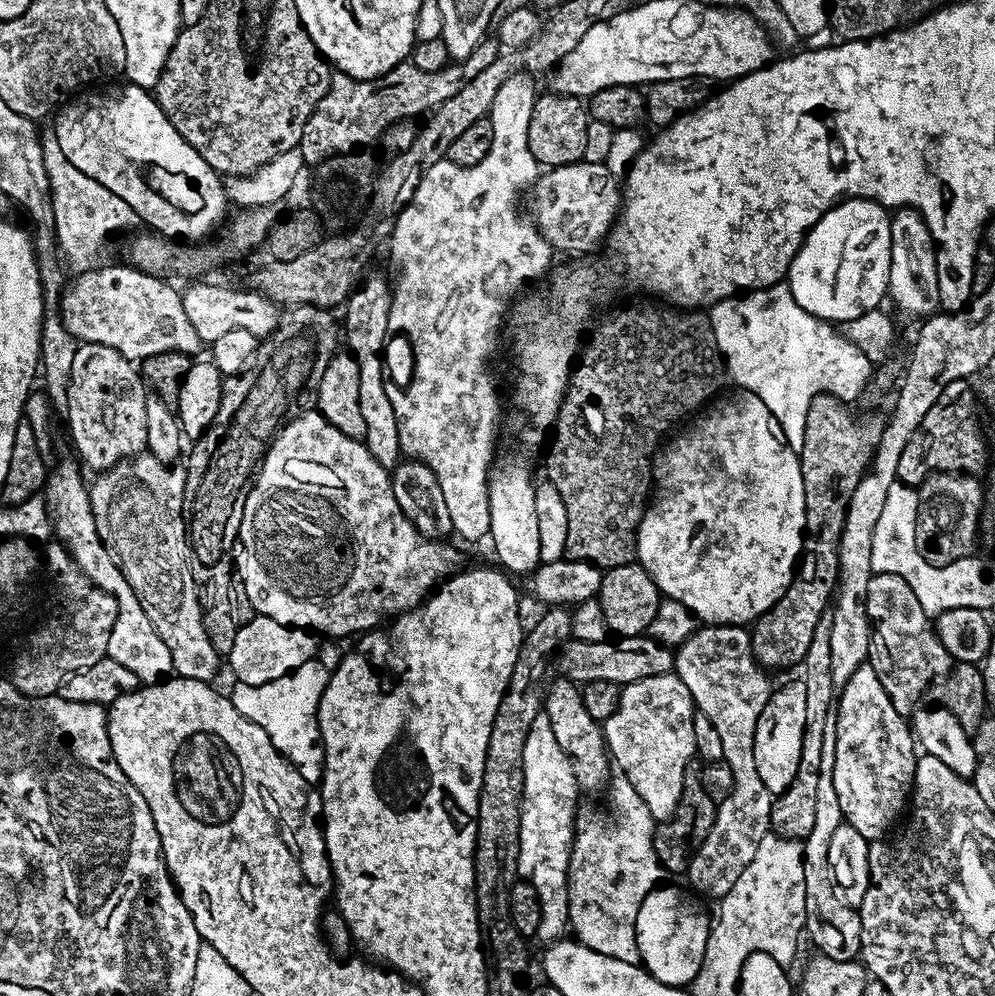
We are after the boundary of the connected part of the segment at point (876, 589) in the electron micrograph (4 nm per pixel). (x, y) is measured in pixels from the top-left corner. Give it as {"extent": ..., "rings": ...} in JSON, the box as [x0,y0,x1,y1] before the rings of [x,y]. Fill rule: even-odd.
{"extent":[866,574,954,718],"rings":[[[873,574],[870,578],[870,586],[866,586],[866,614],[868,623],[872,625],[872,643],[868,645],[867,663],[871,664],[874,674],[878,674],[878,680],[882,682],[882,690],[890,694],[890,702],[894,702],[894,710],[905,718],[911,717],[921,703],[920,695],[931,686],[952,671],[954,663],[952,655],[942,646],[942,642],[936,637],[936,629],[933,621],[922,610],[922,602],[914,590],[898,574]]]}

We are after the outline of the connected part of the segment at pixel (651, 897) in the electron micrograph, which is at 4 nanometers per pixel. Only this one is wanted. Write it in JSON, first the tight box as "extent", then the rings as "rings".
{"extent":[636,884,710,980],"rings":[[[672,884],[665,888],[653,886],[638,910],[636,949],[640,951],[639,963],[656,980],[659,976],[688,976],[695,980],[708,949],[710,916],[708,920],[703,906],[696,904],[695,895],[685,892]]]}

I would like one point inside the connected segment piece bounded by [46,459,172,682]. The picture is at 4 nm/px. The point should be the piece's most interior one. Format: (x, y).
(134, 643)

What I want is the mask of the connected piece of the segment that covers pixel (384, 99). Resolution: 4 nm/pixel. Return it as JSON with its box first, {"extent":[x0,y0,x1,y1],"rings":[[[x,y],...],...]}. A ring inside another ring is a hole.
{"extent":[298,38,497,165],"rings":[[[485,38],[478,46],[474,46],[474,50],[470,50],[470,58],[449,62],[442,70],[433,72],[418,70],[418,66],[410,62],[394,66],[379,80],[355,80],[345,72],[333,71],[326,94],[320,99],[302,130],[298,147],[305,165],[323,165],[337,154],[348,154],[359,149],[356,148],[359,144],[370,143],[376,135],[377,139],[393,124],[416,118],[412,116],[423,117],[431,113],[439,108],[442,102],[454,98],[454,94],[458,94],[458,90],[462,90],[462,86],[466,86],[470,78],[482,74],[482,70],[486,70],[486,66],[490,66],[490,62],[494,62],[497,55],[497,41]]]}

